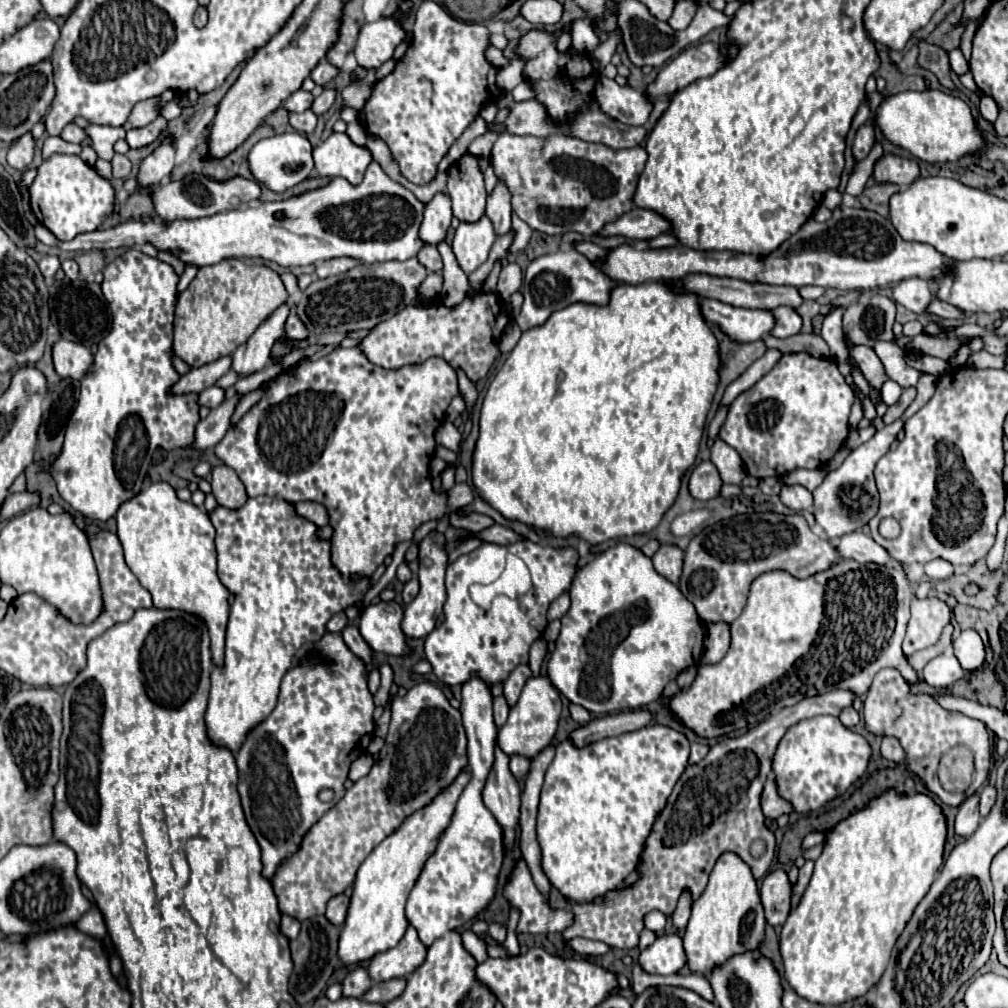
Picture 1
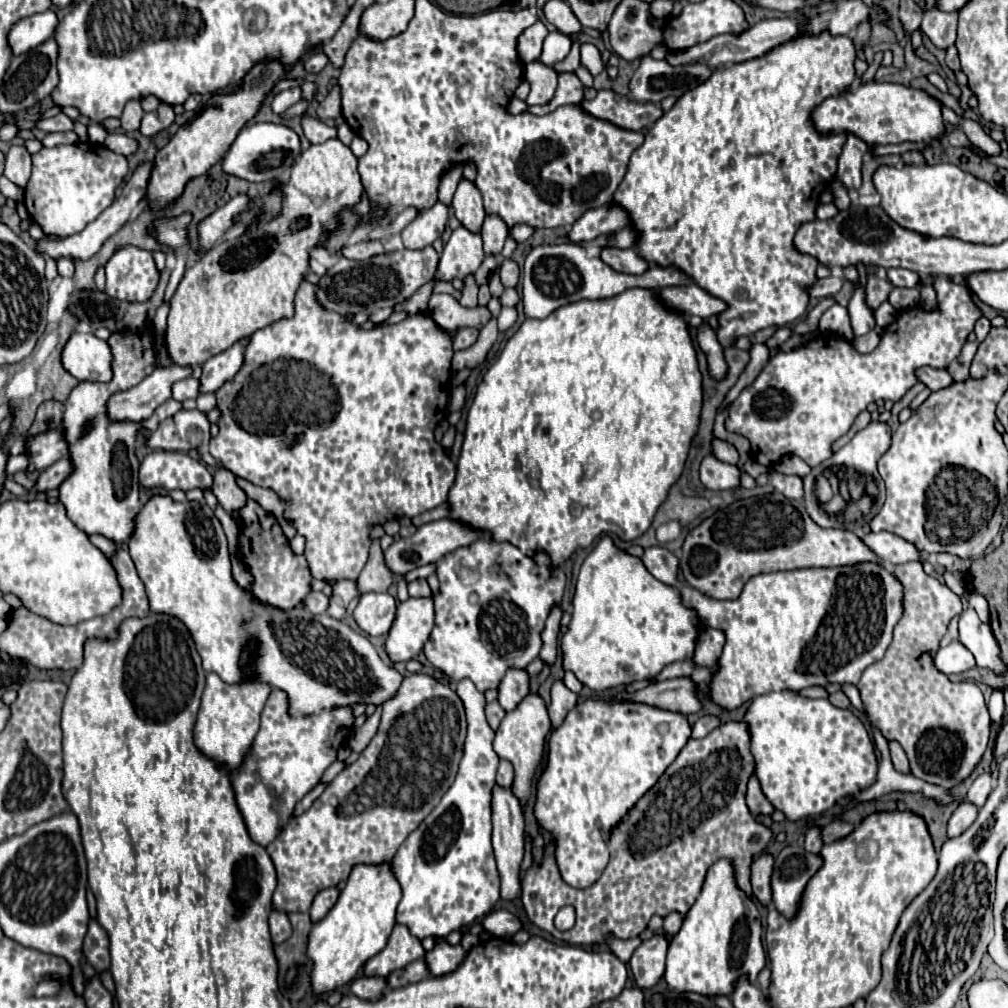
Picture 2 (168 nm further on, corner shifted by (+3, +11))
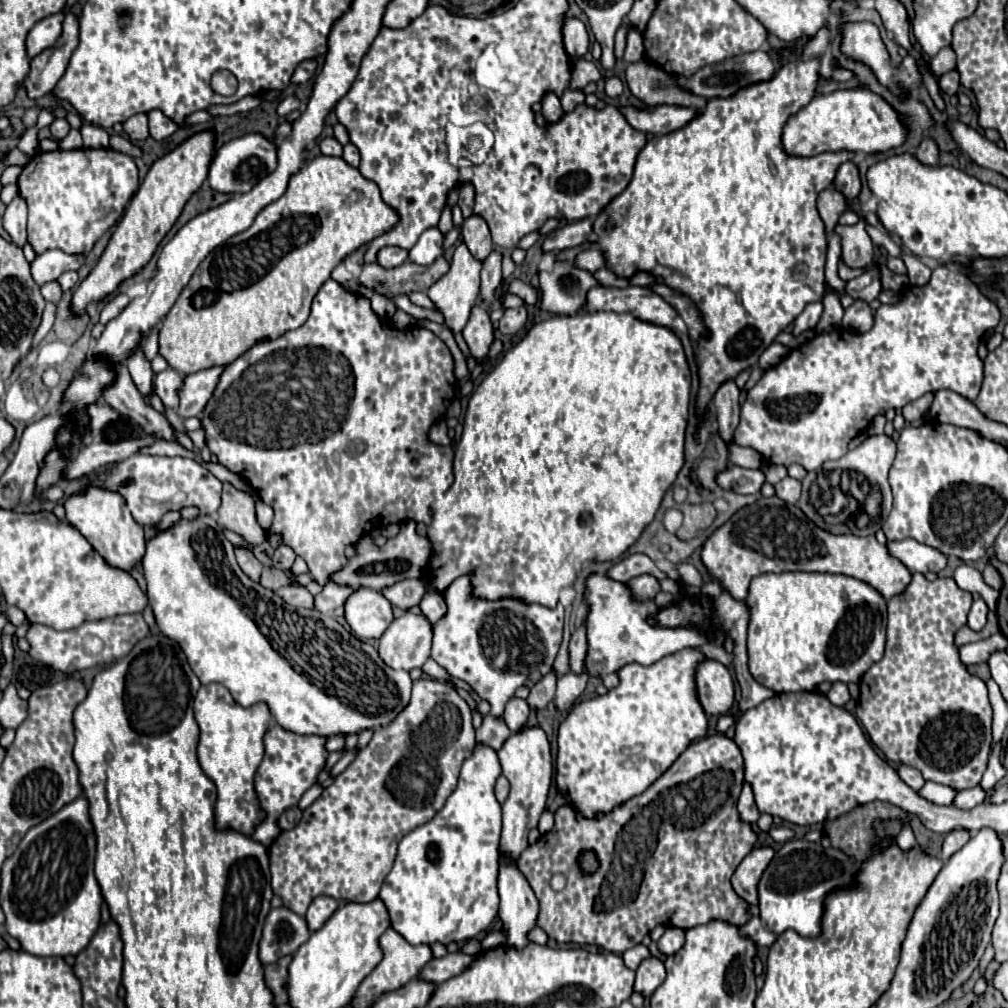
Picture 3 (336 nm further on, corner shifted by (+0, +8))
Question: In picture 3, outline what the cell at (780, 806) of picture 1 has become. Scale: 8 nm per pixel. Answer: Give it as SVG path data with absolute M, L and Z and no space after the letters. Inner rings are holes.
M744 783L744 787L742 787L742 795L738 799L738 811L742 815L742 821L746 821L746 823L756 823L758 817L760 817L760 811L754 803L752 787L748 783Z

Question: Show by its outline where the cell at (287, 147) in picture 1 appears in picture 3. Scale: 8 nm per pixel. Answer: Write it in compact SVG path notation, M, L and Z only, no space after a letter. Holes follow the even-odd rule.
M246 133L244 137L236 137L216 151L216 157L210 165L208 181L212 189L220 193L234 193L234 195L248 193L276 167L278 167L278 145L268 137L264 137L262 133Z

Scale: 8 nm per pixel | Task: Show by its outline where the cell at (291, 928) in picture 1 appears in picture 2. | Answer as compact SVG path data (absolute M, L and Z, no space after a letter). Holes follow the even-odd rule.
M273 910L273 912L269 914L269 930L271 930L271 940L273 940L273 944L281 944L281 942L287 940L287 938L291 936L291 932L293 932L287 914L285 914L285 912L277 912L277 910Z

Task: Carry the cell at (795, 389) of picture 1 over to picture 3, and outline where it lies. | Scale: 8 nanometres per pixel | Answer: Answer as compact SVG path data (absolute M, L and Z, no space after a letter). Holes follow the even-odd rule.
M956 265L936 267L928 285L906 287L902 293L896 305L882 305L876 311L874 327L868 333L858 335L844 329L838 333L820 333L770 367L746 395L740 409L740 423L734 431L734 443L756 449L766 463L798 463L806 471L814 471L828 459L840 459L848 451L850 439L866 431L870 421L890 407L900 409L924 393L936 393L940 389L952 389L974 401L980 391L984 367L976 349L982 335L998 325L998 307Z

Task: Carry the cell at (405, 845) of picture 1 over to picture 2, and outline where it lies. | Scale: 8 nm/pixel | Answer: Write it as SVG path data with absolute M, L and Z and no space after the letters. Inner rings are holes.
M389 864L355 866L337 904L319 920L307 938L307 956L311 956L311 992L323 996L355 980L363 964L381 952L395 926L395 908L401 900L401 888Z

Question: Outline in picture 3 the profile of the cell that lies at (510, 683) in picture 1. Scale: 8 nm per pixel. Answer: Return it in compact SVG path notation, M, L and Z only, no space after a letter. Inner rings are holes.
M512 697L508 703L506 703L506 709L504 709L504 721L506 725L510 727L510 731L518 731L526 719L528 719L528 703L524 699L518 699L518 697Z

